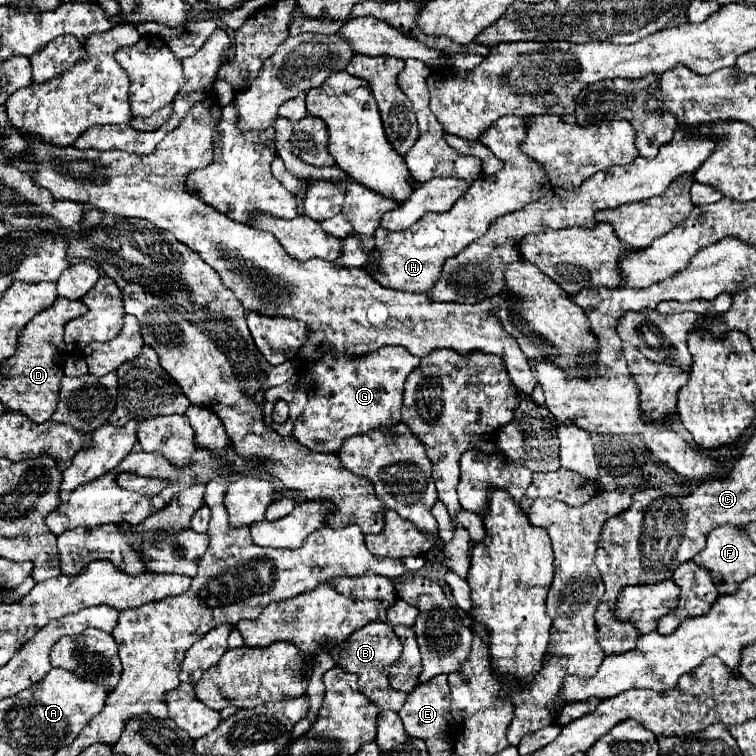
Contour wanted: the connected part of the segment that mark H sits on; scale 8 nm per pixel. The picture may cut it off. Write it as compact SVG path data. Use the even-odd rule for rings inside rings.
M503 116L487 132L479 136L479 140L485 146L491 146L491 152L505 160L505 166L485 178L477 178L473 186L455 202L455 206L445 214L427 214L413 226L405 230L375 230L375 248L381 254L381 266L379 272L375 272L375 280L379 284L385 284L395 290L405 292L427 292L433 288L435 280L439 278L439 272L447 258L457 256L461 250L465 250L475 238L483 236L489 226L515 210L521 210L531 200L545 196L551 190L551 182L547 176L547 170L521 152L521 142L527 136L527 120L525 116Z

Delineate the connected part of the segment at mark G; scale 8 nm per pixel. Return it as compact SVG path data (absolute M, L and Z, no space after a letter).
M385 346L367 356L329 352L307 368L307 406L295 420L293 436L313 452L337 452L345 438L365 434L401 420L401 398L405 378L420 364L403 346Z

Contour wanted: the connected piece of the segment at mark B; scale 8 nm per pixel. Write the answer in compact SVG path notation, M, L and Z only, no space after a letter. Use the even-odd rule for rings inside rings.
M371 622L365 628L355 630L343 644L329 650L329 654L335 658L335 664L347 672L353 672L359 676L359 690L379 706L379 710L395 710L403 706L403 700L407 698L405 692L393 690L389 686L389 664L393 664L399 658L399 652L403 646L399 644L399 638L395 636L393 628L385 622Z

